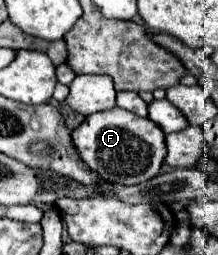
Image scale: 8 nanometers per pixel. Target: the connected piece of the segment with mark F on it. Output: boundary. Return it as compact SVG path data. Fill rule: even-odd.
M122 108L88 116L78 128L72 130L72 142L86 166L102 180L128 186L142 184L144 180L150 180L154 174L158 174L166 156L164 132L152 120L140 118Z

